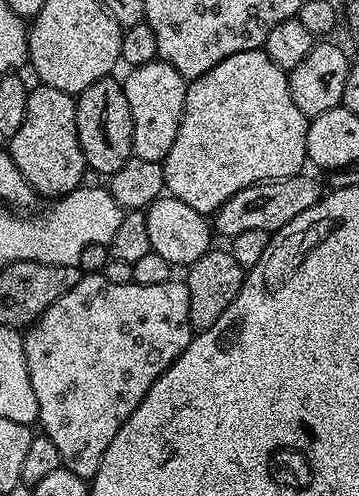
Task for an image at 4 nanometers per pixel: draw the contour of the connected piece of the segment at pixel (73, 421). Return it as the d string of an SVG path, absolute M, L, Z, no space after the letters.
M101 272L86 273L79 280L79 284L71 288L71 292L59 296L59 300L55 300L55 304L51 304L51 308L47 308L47 312L43 312L36 323L28 327L24 335L25 355L27 356L27 372L31 376L31 388L35 388L35 400L39 404L37 422L45 429L42 430L44 437L49 438L51 444L55 444L55 448L59 448L59 456L64 469L75 472L75 476L86 480L92 480L97 475L99 464L103 460L103 452L107 452L111 440L115 440L115 432L119 432L119 428L128 420L131 412L139 408L139 404L147 396L147 392L153 387L157 377L172 366L173 361L184 352L194 336L194 328L189 323L189 287L184 281L170 280L163 284L147 284L146 286L140 286L132 281L127 284L109 284L104 273Z

